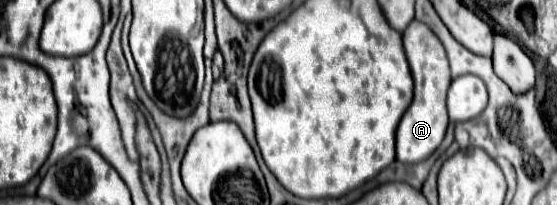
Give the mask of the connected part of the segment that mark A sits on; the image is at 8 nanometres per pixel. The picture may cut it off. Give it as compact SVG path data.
M412 20L402 34L404 50L410 62L410 70L414 76L414 100L410 108L404 112L398 132L396 132L396 158L406 164L416 164L426 160L444 140L446 126L448 126L448 112L446 112L446 92L452 82L448 58L444 52L442 42L424 26L422 22Z

